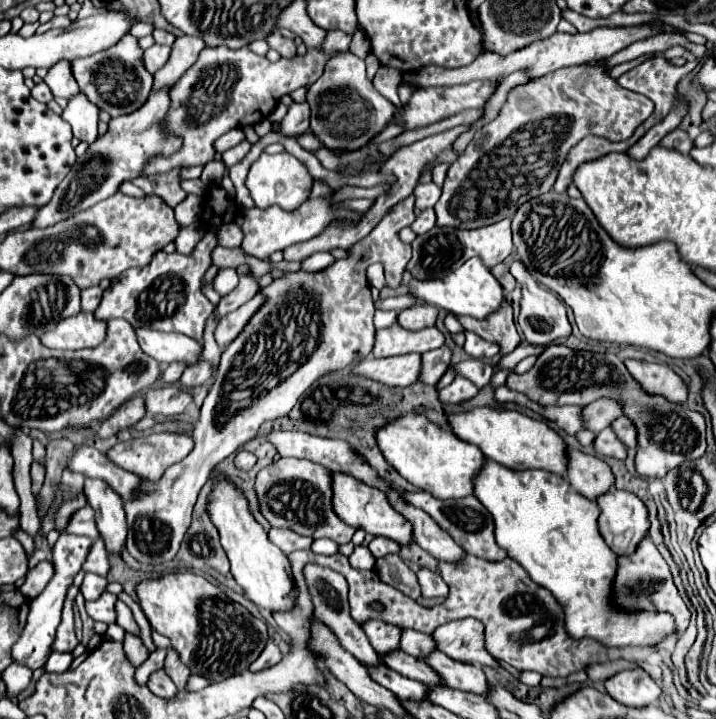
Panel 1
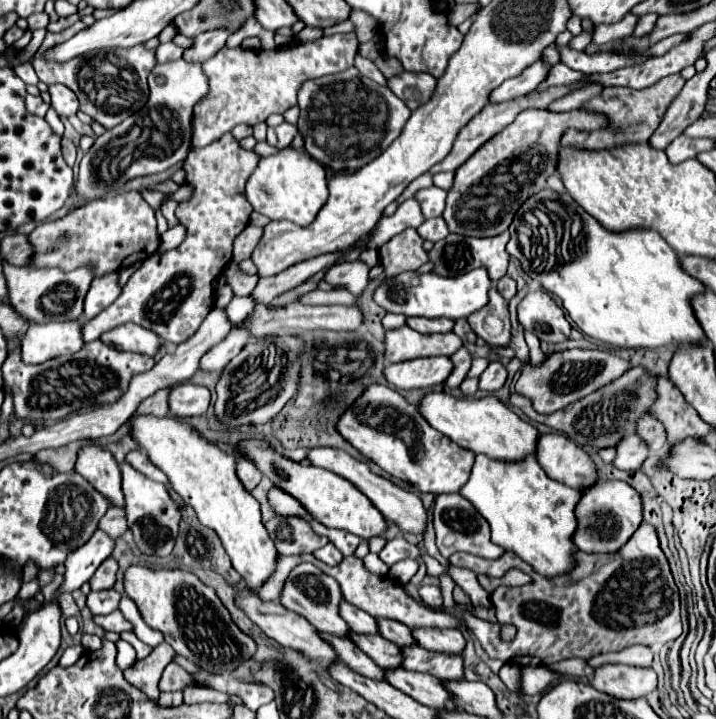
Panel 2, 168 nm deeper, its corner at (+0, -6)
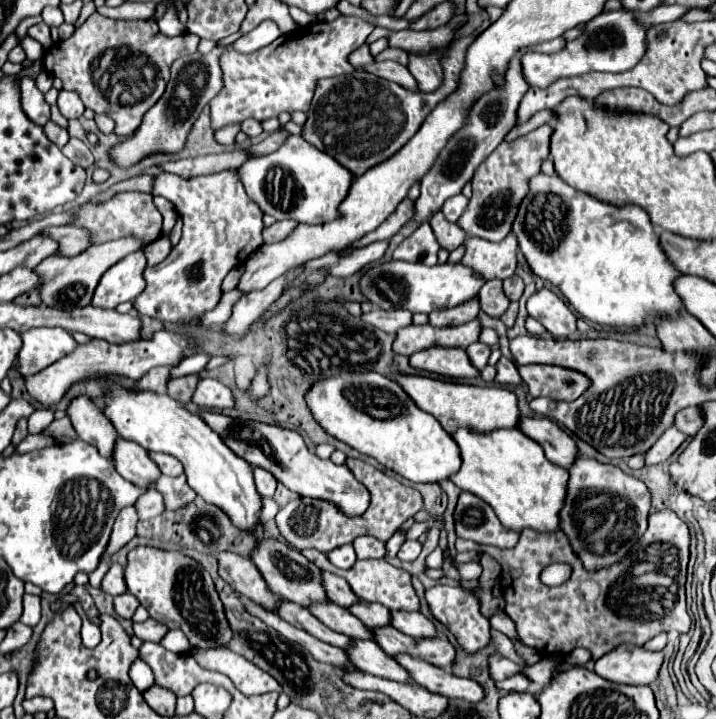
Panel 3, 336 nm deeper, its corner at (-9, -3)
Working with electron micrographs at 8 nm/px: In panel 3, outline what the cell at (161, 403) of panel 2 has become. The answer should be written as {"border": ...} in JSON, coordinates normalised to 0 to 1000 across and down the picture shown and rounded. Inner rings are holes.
{"border":[[[277,520],[240,526],[240,529],[235,531],[235,551],[243,554],[246,559],[251,559],[251,562],[263,562],[263,537],[265,537],[265,554],[268,554],[268,545],[271,545],[277,529],[279,529]]]}

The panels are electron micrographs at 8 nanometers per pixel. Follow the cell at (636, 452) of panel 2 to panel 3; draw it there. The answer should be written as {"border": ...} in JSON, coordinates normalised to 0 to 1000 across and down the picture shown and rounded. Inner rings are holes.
{"border":[[[933,595],[933,598],[919,609],[919,615],[916,615],[905,629],[899,629],[899,643],[902,643],[902,648],[930,643],[930,640],[941,631],[941,626],[944,626],[955,612],[958,612],[958,606],[955,606],[953,601],[947,601],[944,595]]]}

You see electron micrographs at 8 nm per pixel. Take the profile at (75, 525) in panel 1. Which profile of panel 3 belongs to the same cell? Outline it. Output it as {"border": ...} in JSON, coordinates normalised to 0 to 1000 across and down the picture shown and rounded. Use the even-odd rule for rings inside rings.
{"border":[[[207,682],[204,687],[198,687],[190,701],[187,701],[190,712],[193,712],[193,720],[196,726],[198,723],[209,723],[221,715],[229,712],[229,698],[226,698],[226,687],[221,682]]]}

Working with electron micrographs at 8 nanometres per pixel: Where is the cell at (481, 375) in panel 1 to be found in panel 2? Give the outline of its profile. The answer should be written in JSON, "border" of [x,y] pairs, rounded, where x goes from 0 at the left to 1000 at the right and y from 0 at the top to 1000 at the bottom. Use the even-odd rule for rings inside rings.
{"border":[[[689,499],[689,502],[683,505],[683,510],[675,516],[675,522],[669,524],[669,541],[689,547],[689,544],[694,544],[694,541],[703,538],[705,527],[708,527],[705,508],[703,508],[700,502]]]}

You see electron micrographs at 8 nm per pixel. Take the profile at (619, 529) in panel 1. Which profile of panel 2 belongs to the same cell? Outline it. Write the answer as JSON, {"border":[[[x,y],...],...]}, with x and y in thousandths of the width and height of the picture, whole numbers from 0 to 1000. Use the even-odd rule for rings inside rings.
{"border":[[[834,666],[831,675],[811,683],[811,694],[803,705],[806,736],[800,741],[800,755],[817,769],[859,769],[878,747],[887,741],[890,730],[898,725],[895,691],[873,669],[865,666]]]}

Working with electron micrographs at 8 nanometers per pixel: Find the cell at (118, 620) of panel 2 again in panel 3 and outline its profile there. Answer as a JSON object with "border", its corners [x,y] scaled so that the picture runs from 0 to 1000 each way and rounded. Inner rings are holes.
{"border":[[[207,860],[204,865],[184,865],[184,876],[196,890],[209,890],[209,893],[223,893],[223,887],[235,879],[229,868],[215,865],[212,860]]]}

